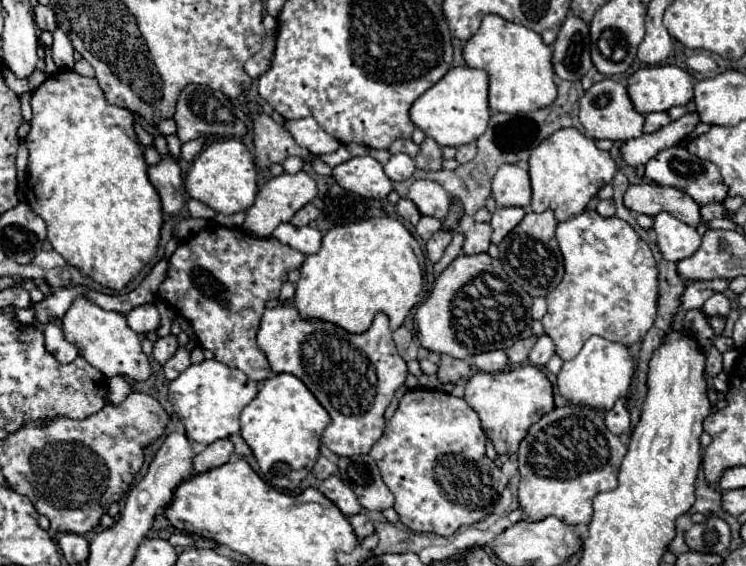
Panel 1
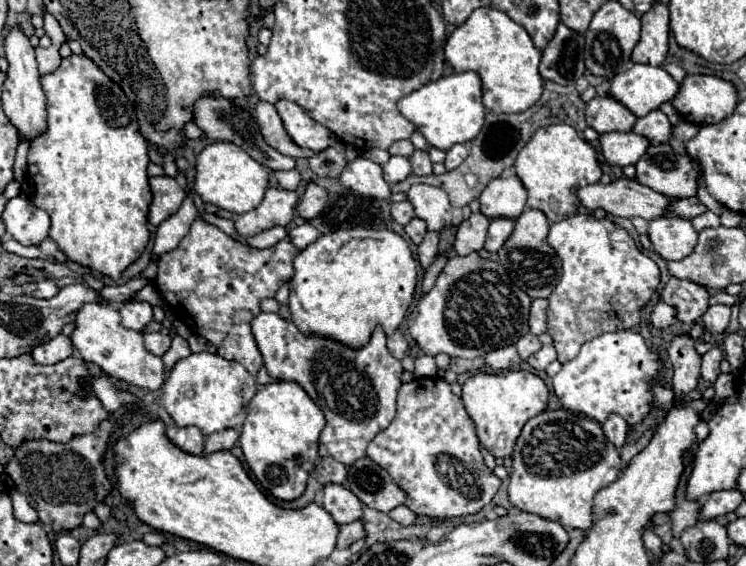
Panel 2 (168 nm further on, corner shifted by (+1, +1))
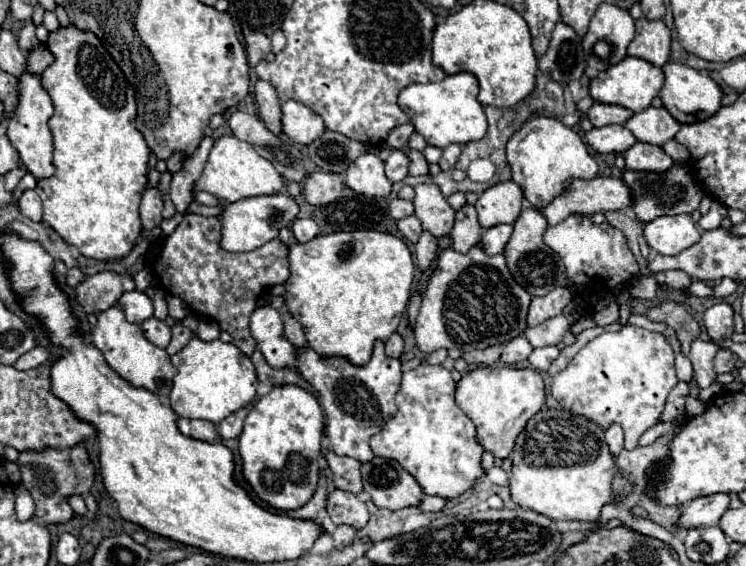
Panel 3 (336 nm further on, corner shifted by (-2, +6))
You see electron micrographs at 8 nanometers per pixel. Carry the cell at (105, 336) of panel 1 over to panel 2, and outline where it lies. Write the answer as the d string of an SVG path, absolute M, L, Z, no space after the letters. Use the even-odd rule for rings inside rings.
M97 302L83 304L83 308L77 312L71 340L85 362L99 366L107 376L115 380L123 380L127 384L135 384L149 390L157 390L163 384L165 368L163 368L161 358L147 352L141 332L129 330L121 324L119 310L113 306L103 306Z

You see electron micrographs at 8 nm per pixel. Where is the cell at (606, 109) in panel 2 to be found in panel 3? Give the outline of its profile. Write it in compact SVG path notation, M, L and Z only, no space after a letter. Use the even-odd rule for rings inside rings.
M594 103L588 111L588 119L592 121L594 127L604 127L612 123L626 123L632 117L632 111L620 105L604 105L604 103Z

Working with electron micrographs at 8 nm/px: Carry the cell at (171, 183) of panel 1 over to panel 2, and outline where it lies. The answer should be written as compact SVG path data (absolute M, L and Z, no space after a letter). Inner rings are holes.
M155 176L149 180L149 184L153 192L153 202L149 206L149 224L159 226L179 210L185 200L185 192L171 176Z

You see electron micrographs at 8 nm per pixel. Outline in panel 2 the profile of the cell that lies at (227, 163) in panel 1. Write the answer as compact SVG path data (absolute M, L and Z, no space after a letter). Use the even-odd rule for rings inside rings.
M213 142L205 146L197 156L193 190L201 196L203 202L215 204L217 208L229 210L233 214L243 214L261 204L267 186L269 172L257 160L253 160L243 148L231 142Z

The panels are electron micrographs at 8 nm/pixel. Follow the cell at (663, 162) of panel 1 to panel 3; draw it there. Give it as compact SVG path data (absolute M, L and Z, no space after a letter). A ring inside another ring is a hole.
M640 141L626 149L622 157L626 161L626 167L630 167L632 171L666 171L674 165L674 161L662 151L662 147Z

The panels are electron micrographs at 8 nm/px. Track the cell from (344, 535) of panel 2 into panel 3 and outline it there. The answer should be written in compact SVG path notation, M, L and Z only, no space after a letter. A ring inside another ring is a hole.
M346 525L336 527L334 533L332 533L334 547L336 547L336 549L344 549L346 545L350 545L350 543L354 541L354 535L356 535L356 531L354 531L352 527L346 527Z

